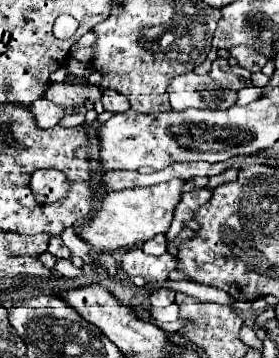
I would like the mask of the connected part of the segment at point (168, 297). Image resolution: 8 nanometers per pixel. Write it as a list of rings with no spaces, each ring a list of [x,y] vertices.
[[[158,289],[151,293],[151,305],[166,307],[175,302],[175,295],[176,293],[169,289]]]

